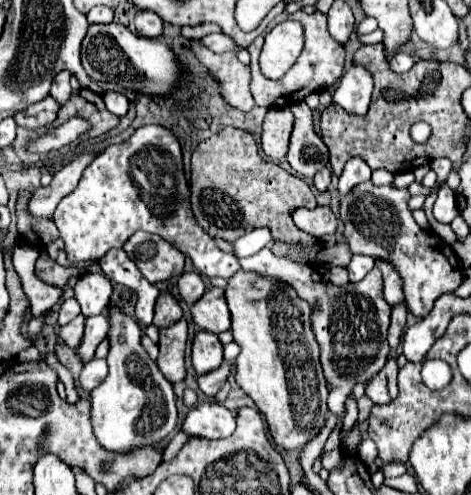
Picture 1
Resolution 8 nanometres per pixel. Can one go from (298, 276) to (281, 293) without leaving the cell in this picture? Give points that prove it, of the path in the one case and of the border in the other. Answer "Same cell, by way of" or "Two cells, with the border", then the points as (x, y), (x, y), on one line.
Two cells, with the border (242, 269), (247, 272), (254, 272), (270, 281), (281, 281), (294, 288), (298, 295), (305, 299), (311, 307), (312, 314), (310, 319), (315, 337)

